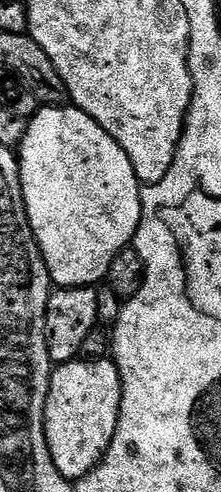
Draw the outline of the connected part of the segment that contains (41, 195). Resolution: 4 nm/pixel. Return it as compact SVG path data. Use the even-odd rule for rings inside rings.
M43 106L30 117L17 159L25 210L52 285L89 288L106 281L113 258L134 241L141 222L143 194L129 154L79 108Z

